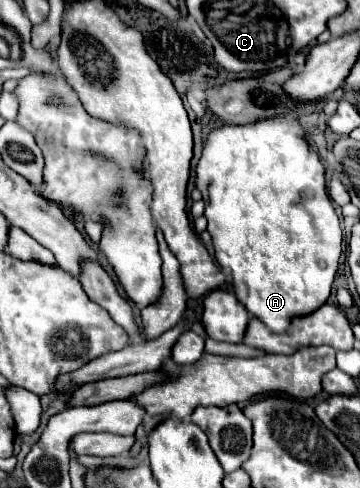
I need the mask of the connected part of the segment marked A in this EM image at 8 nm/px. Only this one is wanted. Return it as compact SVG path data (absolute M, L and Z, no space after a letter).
M277 114L253 124L211 130L197 164L195 188L203 194L215 258L219 266L231 270L235 296L249 314L261 318L271 330L285 332L293 316L309 314L327 302L339 266L343 233L325 192L325 166L309 148L299 118Z

